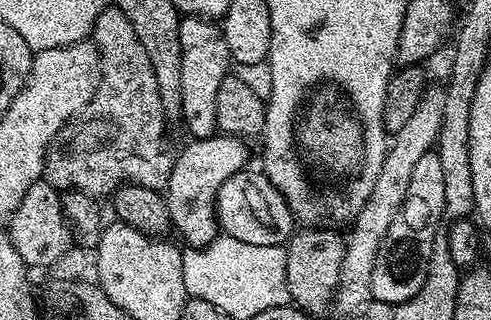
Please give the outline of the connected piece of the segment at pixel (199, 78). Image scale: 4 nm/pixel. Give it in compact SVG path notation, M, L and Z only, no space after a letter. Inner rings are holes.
M185 17L179 25L179 45L183 45L181 119L193 139L208 139L217 126L215 99L219 97L219 85L223 85L223 77L231 71L227 41L214 20Z

